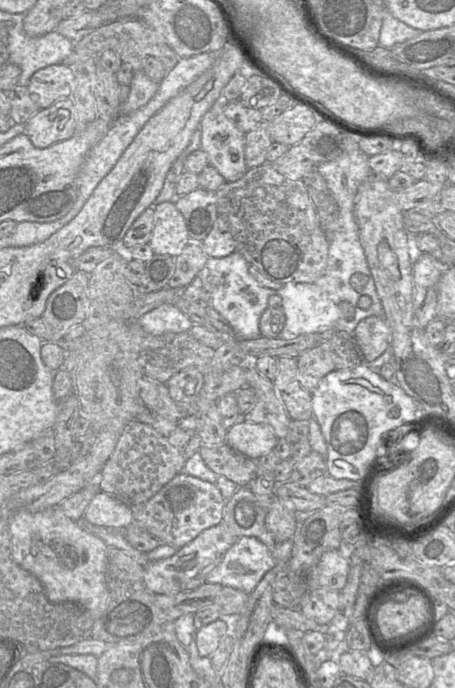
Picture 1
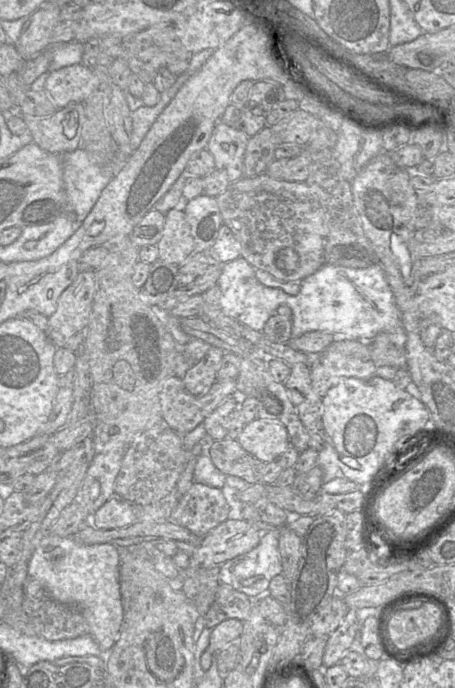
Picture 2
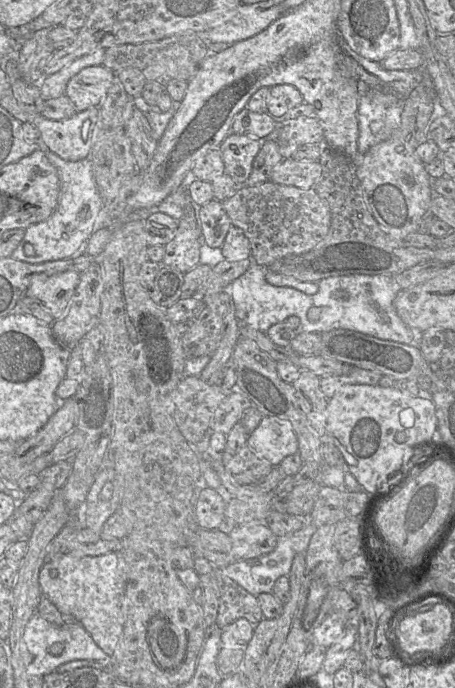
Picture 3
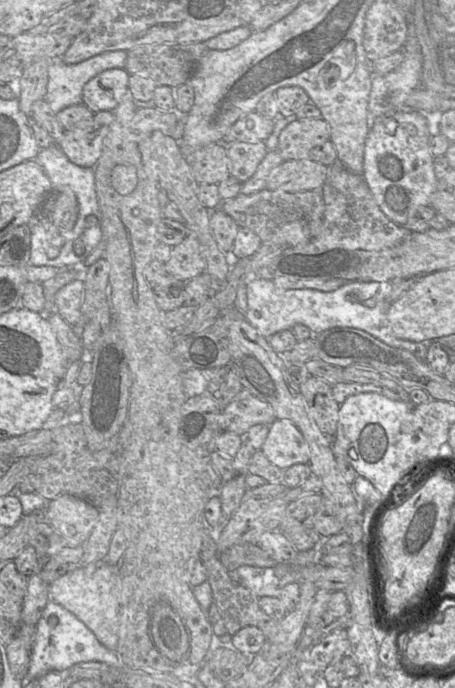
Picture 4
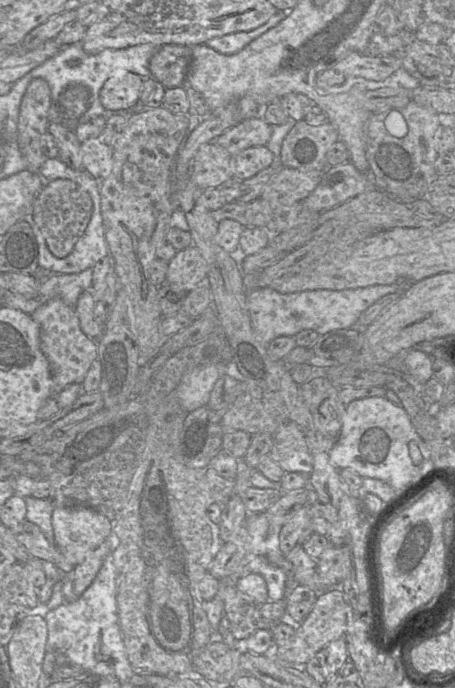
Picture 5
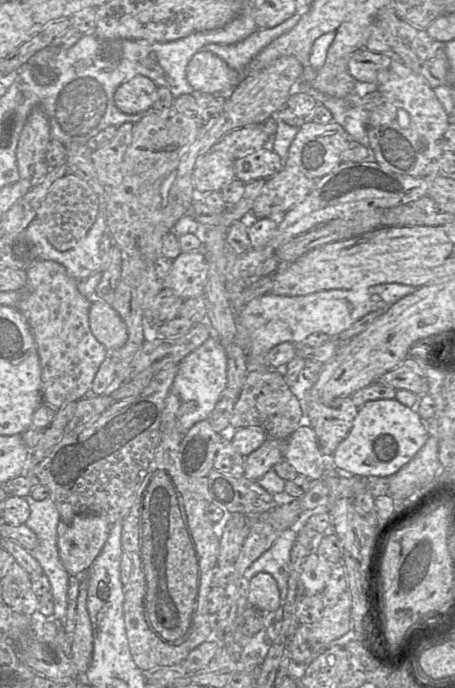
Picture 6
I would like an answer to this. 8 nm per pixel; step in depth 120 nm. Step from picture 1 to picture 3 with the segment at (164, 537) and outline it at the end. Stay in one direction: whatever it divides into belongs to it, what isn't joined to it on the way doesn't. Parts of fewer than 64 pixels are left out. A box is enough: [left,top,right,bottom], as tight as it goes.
[196,487,227,530]

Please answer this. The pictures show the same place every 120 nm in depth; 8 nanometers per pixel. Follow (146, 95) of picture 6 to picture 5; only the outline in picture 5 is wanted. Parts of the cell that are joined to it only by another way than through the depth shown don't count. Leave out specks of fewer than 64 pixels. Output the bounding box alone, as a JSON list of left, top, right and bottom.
[100,71,144,111]

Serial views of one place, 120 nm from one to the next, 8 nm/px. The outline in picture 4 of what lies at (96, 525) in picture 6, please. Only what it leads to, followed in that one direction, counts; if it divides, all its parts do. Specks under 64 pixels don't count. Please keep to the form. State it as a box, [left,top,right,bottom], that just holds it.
[44,494,98,545]

